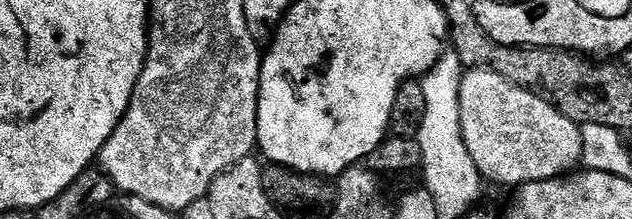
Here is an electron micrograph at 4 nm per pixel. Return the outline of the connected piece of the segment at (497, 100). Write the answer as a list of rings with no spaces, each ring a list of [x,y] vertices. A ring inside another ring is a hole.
[[[486,67],[462,74],[459,117],[467,153],[471,153],[482,180],[517,189],[523,183],[562,178],[582,162],[583,137],[578,123],[548,103],[544,95],[527,91]]]

